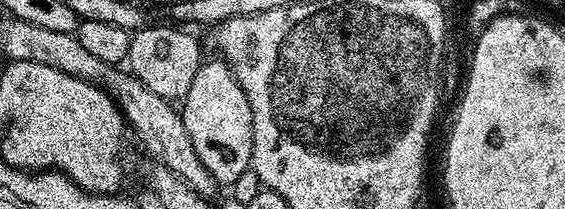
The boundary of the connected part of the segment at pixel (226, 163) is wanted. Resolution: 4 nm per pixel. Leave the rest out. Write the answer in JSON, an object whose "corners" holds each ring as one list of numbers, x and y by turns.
{"corners":[[205,60,198,75,194,75,194,83,190,83,190,91,186,91,182,102,182,116,186,123,186,135,190,137,198,159,202,159,202,167,206,167,206,171,210,171,218,183,231,183,238,179,238,175,249,172,252,164,252,112,246,91,242,91,238,79,234,79,228,62,215,60]]}

